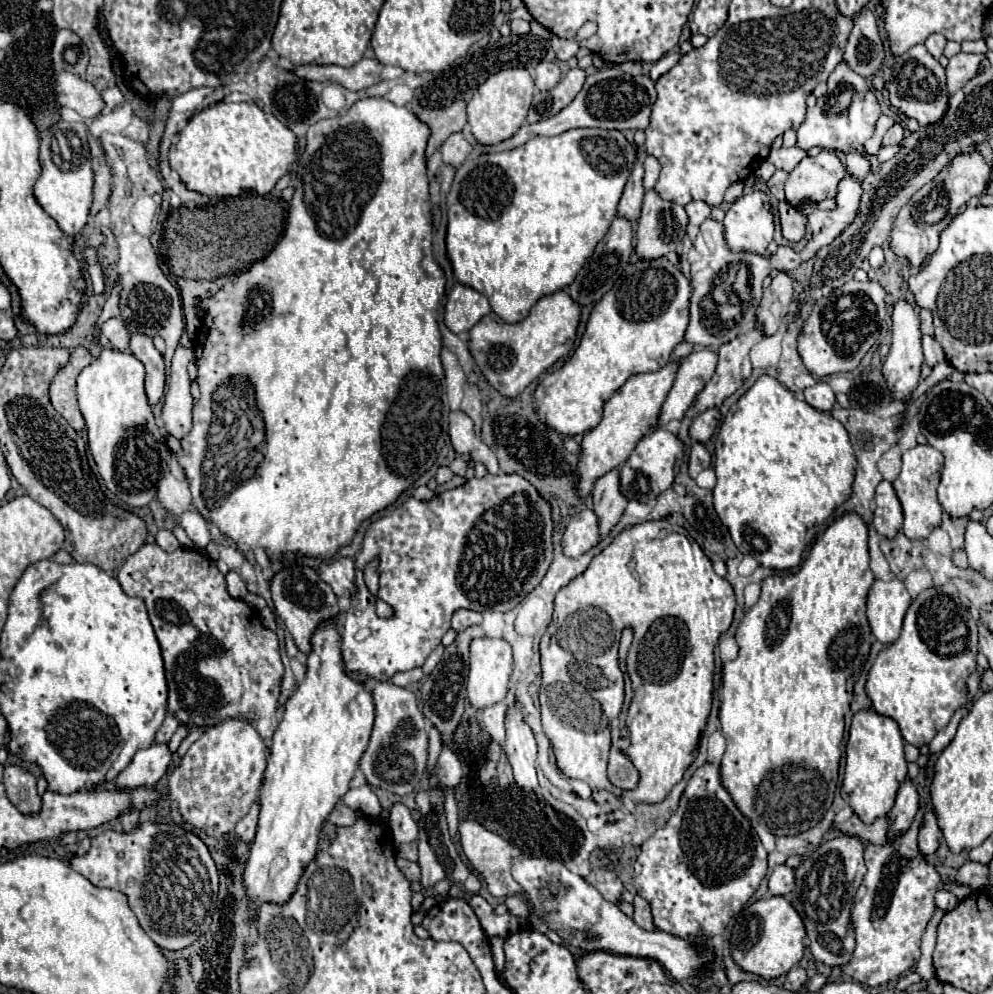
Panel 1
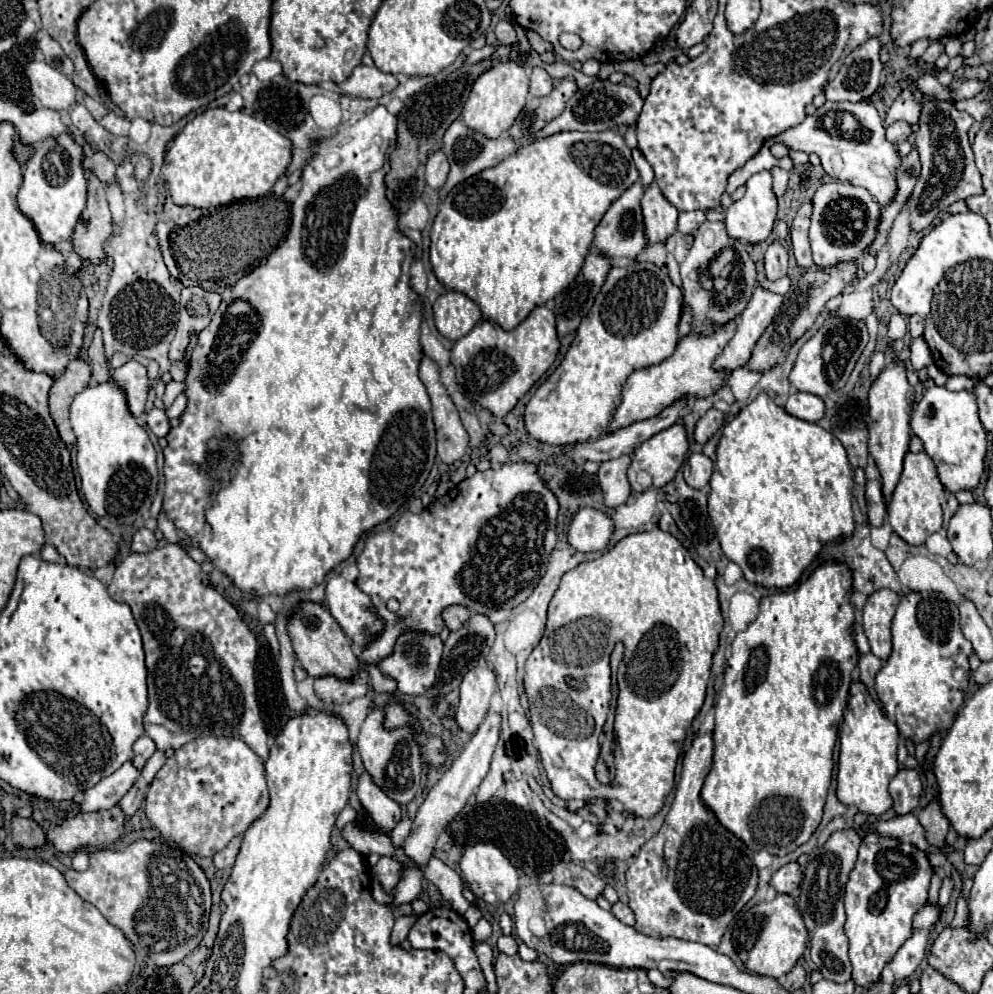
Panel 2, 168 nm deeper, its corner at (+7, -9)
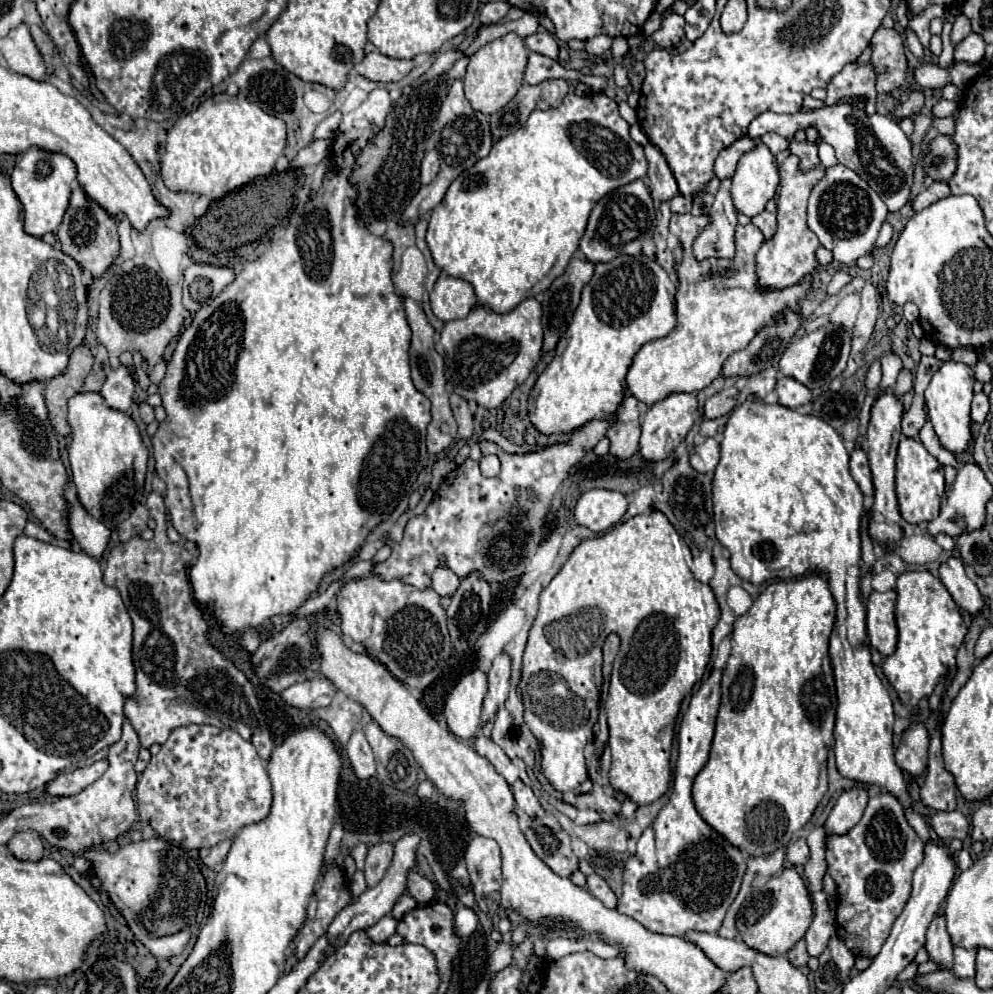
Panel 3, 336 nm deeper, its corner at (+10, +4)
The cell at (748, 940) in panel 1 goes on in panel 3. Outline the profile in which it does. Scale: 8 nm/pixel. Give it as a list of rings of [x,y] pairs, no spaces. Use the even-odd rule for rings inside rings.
[[[785,868],[781,874],[771,876],[767,884],[755,888],[743,902],[737,912],[737,930],[749,948],[767,956],[781,956],[787,954],[805,936],[811,920],[813,910],[809,890],[795,868]]]

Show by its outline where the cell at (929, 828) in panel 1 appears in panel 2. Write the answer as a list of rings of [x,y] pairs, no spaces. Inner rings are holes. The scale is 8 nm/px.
[[[930,801],[924,809],[918,811],[918,821],[922,823],[922,827],[926,829],[926,837],[932,845],[942,847],[946,833],[950,829],[950,823],[946,819],[946,815],[942,813],[942,807],[938,801]]]

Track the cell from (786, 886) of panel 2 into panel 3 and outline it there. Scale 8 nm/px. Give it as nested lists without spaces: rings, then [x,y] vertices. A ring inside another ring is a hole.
[[[799,838],[799,840],[791,842],[791,844],[787,846],[785,858],[787,858],[787,862],[789,862],[791,866],[803,866],[803,864],[807,862],[807,858],[809,858],[809,848],[807,848],[807,844],[805,844],[805,838]]]

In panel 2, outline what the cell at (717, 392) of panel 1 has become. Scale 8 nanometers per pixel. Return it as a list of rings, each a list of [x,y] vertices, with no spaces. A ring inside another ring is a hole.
[[[760,285],[754,287],[752,299],[748,301],[748,307],[740,315],[738,331],[732,337],[732,341],[724,347],[724,351],[718,355],[714,367],[716,369],[736,369],[742,367],[752,353],[752,347],[764,333],[764,329],[772,323],[774,315],[782,307],[784,297],[778,293],[772,293]]]

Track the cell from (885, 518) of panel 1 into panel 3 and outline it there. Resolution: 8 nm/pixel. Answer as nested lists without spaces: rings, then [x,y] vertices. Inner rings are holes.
[[[855,448],[851,452],[851,474],[855,482],[859,484],[863,496],[873,496],[873,478],[871,478],[871,468],[869,468],[869,458],[863,450]]]

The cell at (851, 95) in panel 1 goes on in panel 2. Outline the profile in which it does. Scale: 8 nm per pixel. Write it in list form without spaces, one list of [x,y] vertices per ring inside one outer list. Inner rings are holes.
[[[826,101],[820,109],[816,109],[814,115],[808,115],[800,125],[770,137],[768,143],[770,141],[782,143],[792,151],[816,153],[828,175],[840,181],[848,181],[850,185],[868,189],[874,195],[874,199],[880,203],[880,207],[888,207],[888,203],[892,203],[896,195],[896,169],[900,167],[902,161],[896,145],[888,143],[884,135],[884,127],[878,111],[868,101],[860,101],[860,103]],[[846,113],[854,117],[856,125],[844,123]]]

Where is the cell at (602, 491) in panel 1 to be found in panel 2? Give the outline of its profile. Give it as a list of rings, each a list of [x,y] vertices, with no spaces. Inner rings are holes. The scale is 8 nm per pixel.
[[[622,455],[610,461],[604,461],[600,465],[598,471],[598,479],[600,479],[600,487],[602,487],[602,495],[604,495],[604,503],[608,507],[618,507],[622,503],[626,503],[628,495],[632,493],[626,471],[628,471],[628,463],[630,457]]]

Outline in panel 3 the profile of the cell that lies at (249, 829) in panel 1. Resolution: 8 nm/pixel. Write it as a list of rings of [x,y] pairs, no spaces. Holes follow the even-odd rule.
[[[227,838],[227,840],[223,840],[223,842],[219,842],[219,844],[215,844],[215,846],[211,846],[211,848],[201,848],[199,850],[199,856],[201,856],[201,860],[207,864],[207,866],[217,866],[217,864],[221,864],[223,860],[225,860],[225,856],[227,856],[227,852],[229,852],[229,848],[231,848],[231,838]]]

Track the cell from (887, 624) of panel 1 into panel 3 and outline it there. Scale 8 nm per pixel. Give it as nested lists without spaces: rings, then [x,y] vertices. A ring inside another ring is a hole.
[[[871,592],[865,610],[867,610],[867,636],[873,648],[883,656],[889,656],[897,644],[897,626],[895,626],[895,600],[897,592]]]

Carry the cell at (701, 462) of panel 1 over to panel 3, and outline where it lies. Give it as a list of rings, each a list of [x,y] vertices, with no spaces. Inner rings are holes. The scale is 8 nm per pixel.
[[[707,438],[705,442],[693,446],[691,454],[689,454],[689,462],[693,466],[693,470],[697,472],[713,472],[717,462],[719,462],[719,444],[715,438]]]

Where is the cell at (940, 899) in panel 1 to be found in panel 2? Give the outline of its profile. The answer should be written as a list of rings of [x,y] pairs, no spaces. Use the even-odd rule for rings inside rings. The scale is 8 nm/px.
[[[944,879],[942,881],[942,887],[940,887],[940,899],[938,899],[938,905],[948,905],[950,897],[952,897],[952,889],[954,889],[954,881],[952,879]]]

